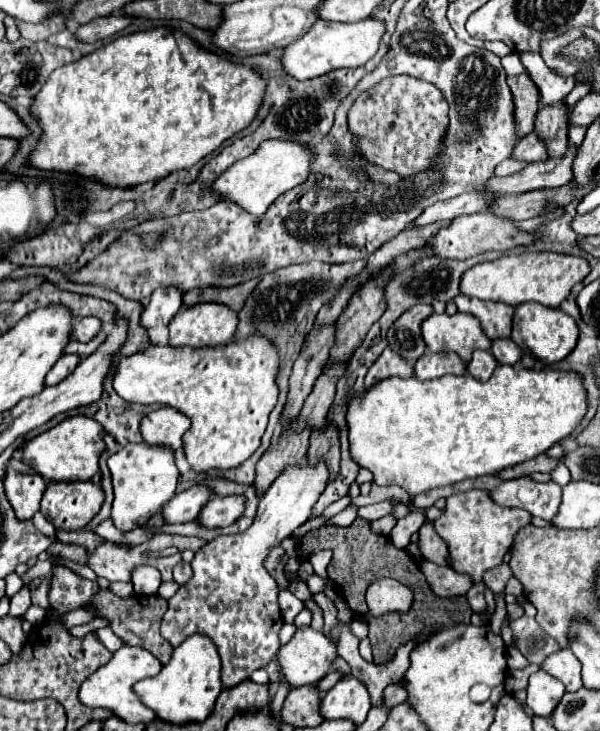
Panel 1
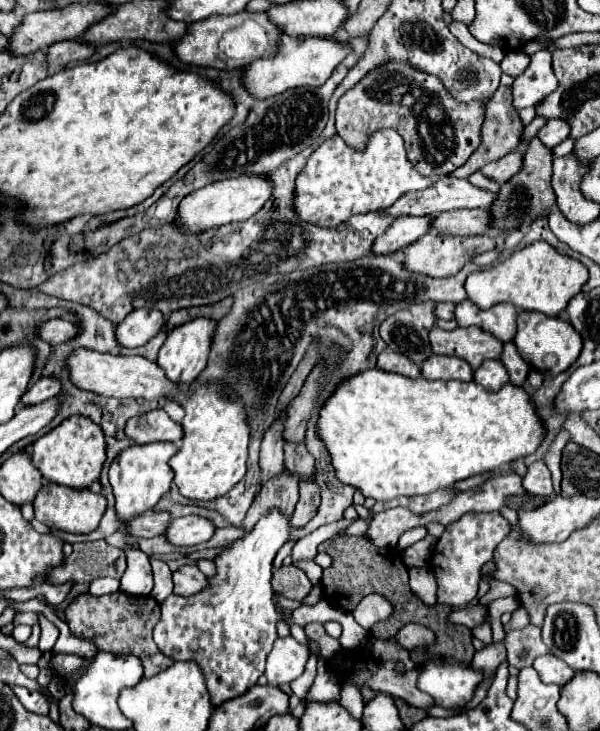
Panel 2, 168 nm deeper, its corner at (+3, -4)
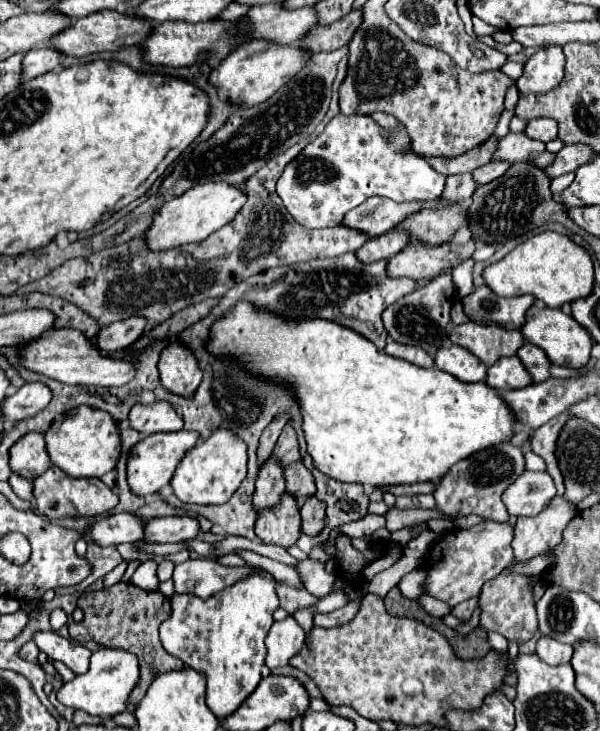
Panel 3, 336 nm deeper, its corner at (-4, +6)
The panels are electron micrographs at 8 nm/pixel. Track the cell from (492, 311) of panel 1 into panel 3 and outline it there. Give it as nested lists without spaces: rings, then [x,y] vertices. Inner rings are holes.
[[[483,285],[483,287],[477,287],[471,295],[463,297],[463,309],[465,309],[465,315],[475,323],[495,323],[503,329],[521,329],[525,321],[525,311],[533,305],[533,301],[535,301],[533,295],[505,299],[505,297],[495,295],[487,285]]]

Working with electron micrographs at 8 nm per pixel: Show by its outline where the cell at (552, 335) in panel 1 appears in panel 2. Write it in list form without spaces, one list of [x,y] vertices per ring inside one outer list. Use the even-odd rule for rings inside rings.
[[[520,311],[514,345],[520,351],[520,355],[530,363],[532,369],[540,371],[542,375],[558,375],[576,361],[582,349],[582,339],[576,333],[576,329],[560,317],[548,317],[536,311]]]

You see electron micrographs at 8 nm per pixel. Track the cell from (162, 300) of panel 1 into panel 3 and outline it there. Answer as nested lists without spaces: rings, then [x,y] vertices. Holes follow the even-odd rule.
[[[129,317],[125,321],[117,321],[115,325],[105,325],[95,337],[95,347],[107,353],[123,351],[145,333],[145,327],[147,321],[143,321],[143,317]]]

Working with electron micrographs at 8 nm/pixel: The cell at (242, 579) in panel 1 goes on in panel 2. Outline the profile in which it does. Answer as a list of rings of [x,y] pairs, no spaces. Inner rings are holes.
[[[276,507],[270,509],[266,515],[260,517],[260,521],[256,523],[256,527],[250,533],[236,539],[228,547],[224,547],[222,553],[212,559],[216,573],[212,577],[208,577],[208,585],[202,591],[198,591],[190,597],[172,593],[170,597],[166,597],[160,603],[162,617],[154,627],[154,643],[158,645],[158,649],[164,655],[168,655],[174,661],[194,659],[196,663],[200,663],[200,669],[206,675],[206,685],[208,685],[210,699],[214,705],[220,705],[232,697],[242,695],[252,685],[256,685],[258,677],[264,673],[266,657],[268,657],[274,641],[278,639],[276,623],[280,621],[280,613],[274,603],[274,591],[270,585],[272,561],[274,561],[278,549],[288,541],[290,531],[292,531],[290,517],[284,515],[282,509],[276,509]]]

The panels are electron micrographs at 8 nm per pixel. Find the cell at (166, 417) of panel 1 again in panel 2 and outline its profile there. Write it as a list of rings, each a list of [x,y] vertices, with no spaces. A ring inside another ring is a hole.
[[[154,409],[150,413],[132,417],[126,423],[126,435],[138,445],[154,443],[154,441],[178,443],[184,431],[182,431],[182,425],[172,421],[164,409]]]

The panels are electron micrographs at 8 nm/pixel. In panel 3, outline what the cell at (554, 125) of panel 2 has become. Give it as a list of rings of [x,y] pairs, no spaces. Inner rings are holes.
[[[535,119],[535,121],[527,123],[525,135],[529,139],[537,139],[537,141],[547,143],[547,141],[551,141],[551,139],[557,137],[557,125],[551,119]]]

